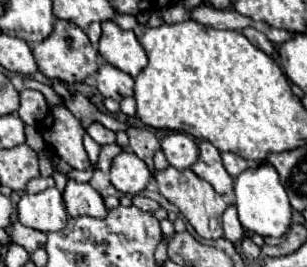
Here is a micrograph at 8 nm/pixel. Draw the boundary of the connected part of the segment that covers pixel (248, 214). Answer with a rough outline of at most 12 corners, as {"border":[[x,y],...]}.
{"border":[[267,162],[235,178],[243,228],[281,238],[291,204]]}

